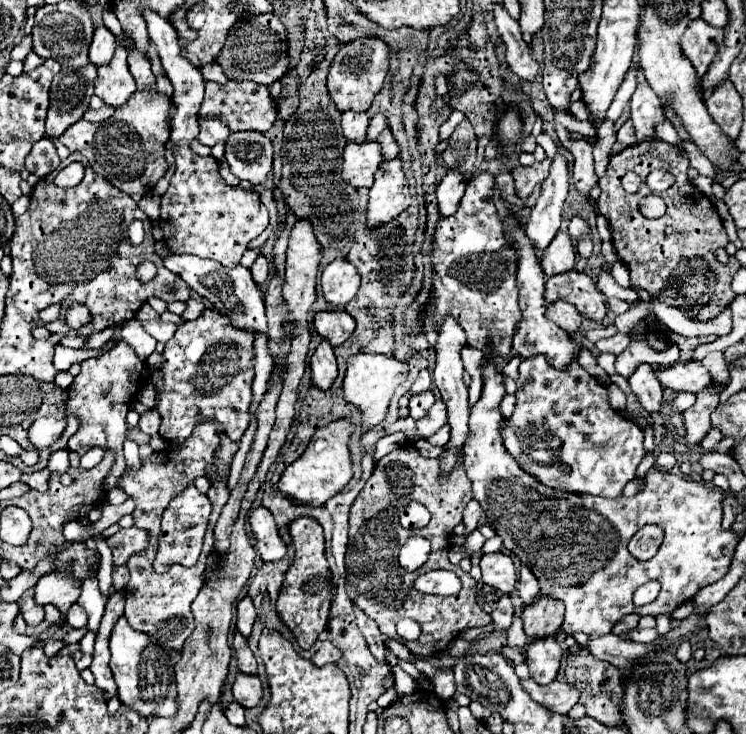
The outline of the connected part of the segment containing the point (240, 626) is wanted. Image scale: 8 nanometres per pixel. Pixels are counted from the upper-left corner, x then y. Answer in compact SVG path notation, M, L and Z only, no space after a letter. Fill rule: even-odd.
M249 597L241 599L239 605L237 605L237 631L241 631L243 637L249 637L251 635L251 627L253 627L253 621L257 617L257 611L253 607L253 601Z

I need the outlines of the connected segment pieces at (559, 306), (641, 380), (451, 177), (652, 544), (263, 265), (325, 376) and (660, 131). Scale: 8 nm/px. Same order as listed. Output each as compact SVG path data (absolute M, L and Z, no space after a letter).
M555 301L547 307L547 313L545 313L553 323L557 323L561 329L565 329L567 333L573 333L579 329L583 317L581 313L577 313L577 307L575 305L569 305L567 301Z
M641 363L633 371L633 375L629 377L629 385L637 395L637 399L641 401L641 405L645 407L645 411L649 413L659 411L661 399L663 399L663 387L649 363Z
M447 173L437 185L437 205L441 215L453 215L467 187L465 173Z
M645 525L629 541L629 553L641 561L651 559L663 543L663 531L657 525Z
M259 255L257 261L255 261L253 267L251 267L251 273L253 273L253 279L255 279L257 285L263 285L263 283L267 281L269 269L271 269L271 267L269 267L269 261L267 261L263 255Z
M323 339L319 343L313 357L309 359L309 365L311 365L313 385L319 389L329 389L337 377L337 361L335 361L335 353L333 353L333 347L329 345L329 341Z
M665 121L665 123L657 125L657 139L665 141L665 143L671 143L671 145L679 145L679 135L675 133L675 127L673 127L671 121Z

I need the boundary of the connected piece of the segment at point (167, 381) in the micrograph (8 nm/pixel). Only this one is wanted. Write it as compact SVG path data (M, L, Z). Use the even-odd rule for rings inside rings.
M207 309L195 321L185 321L165 343L161 369L151 375L151 381L163 391L157 405L157 411L161 413L159 435L167 441L183 443L199 419L215 417L223 423L227 435L233 441L239 441L249 425L247 409L255 377L253 359L253 333L231 327L229 319L213 309Z

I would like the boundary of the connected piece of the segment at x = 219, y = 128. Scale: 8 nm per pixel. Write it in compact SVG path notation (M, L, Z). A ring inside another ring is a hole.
M201 119L199 125L201 125L201 133L197 135L197 141L199 141L201 145L213 147L217 141L229 137L227 125L221 123L221 121L217 121L217 119Z

